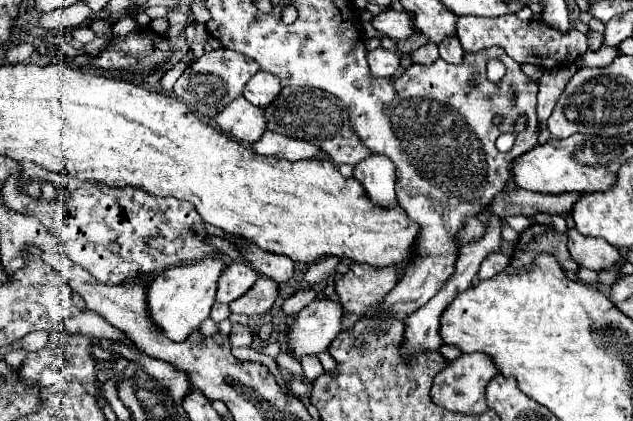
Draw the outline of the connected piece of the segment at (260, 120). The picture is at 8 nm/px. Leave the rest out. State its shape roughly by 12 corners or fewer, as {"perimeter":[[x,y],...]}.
{"perimeter":[[243,96],[213,120],[229,138],[255,144],[267,132],[263,108]]}

